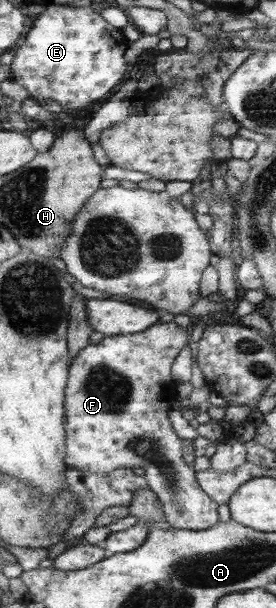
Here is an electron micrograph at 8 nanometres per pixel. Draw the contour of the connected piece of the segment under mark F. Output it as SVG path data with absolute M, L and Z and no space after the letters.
M169 321L162 323L159 322L157 325L153 325L153 327L147 329L147 331L143 331L143 333L106 336L99 343L89 344L85 349L82 349L70 365L70 377L66 392L66 461L69 463L71 468L77 468L91 473L113 473L113 471L117 471L117 469L142 467L145 471L146 478L149 480L149 488L157 493L159 500L161 500L161 503L163 504L166 521L172 527L177 529L205 530L215 527L221 521L219 515L219 507L221 504L213 501L213 498L207 494L200 485L199 479L196 477L197 471L189 467L187 461L183 459L183 455L185 455L185 447L191 445L193 448L193 440L181 439L181 437L175 433L175 429L173 429L173 425L171 425L171 419L169 419L169 411L176 407L178 401L177 386L179 384L175 379L173 379L171 367L173 367L177 355L179 355L187 345L187 327L182 327L173 321Z

